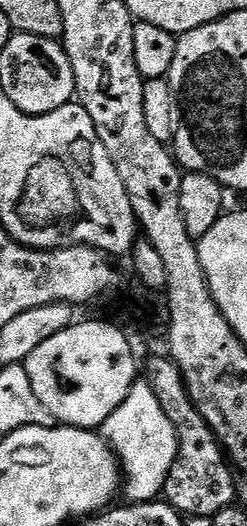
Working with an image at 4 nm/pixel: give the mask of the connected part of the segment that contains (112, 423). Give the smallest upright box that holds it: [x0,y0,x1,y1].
[98,382,178,504]

